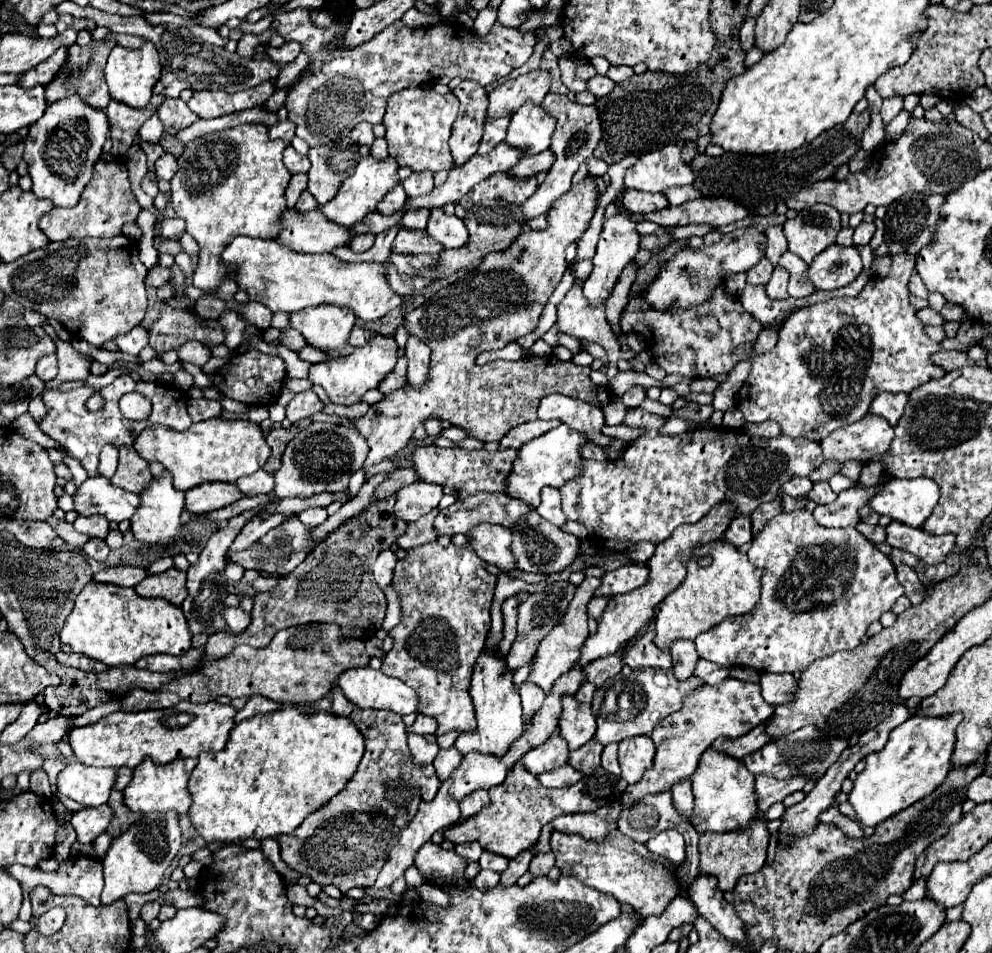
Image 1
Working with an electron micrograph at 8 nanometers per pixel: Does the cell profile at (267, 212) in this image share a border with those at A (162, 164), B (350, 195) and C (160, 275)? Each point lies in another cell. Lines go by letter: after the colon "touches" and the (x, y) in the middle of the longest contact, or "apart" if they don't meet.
A: touches (177, 169)
B: apart
C: apart

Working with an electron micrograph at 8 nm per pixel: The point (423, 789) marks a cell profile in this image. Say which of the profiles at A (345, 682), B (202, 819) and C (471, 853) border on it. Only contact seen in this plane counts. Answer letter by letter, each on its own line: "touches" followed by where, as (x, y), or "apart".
A: touches (364, 708)
B: touches (349, 779)
C: apart

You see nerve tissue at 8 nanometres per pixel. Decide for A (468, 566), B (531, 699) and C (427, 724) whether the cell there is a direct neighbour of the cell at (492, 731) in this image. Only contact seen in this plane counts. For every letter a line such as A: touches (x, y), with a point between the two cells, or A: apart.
A: touches (471, 695)
B: touches (520, 703)
C: apart

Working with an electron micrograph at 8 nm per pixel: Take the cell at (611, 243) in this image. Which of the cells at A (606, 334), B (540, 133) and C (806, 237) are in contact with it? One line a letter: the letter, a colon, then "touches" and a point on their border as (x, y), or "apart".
A: touches (587, 298)
B: apart
C: apart

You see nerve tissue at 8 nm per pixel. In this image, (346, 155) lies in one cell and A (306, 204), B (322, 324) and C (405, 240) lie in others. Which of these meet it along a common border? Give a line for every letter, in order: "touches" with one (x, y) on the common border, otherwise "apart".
A: touches (313, 196)
B: apart
C: apart

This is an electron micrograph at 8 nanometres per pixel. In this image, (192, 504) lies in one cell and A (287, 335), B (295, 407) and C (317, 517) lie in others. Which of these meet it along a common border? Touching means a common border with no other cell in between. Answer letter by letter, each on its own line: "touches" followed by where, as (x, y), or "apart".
A: apart
B: apart
C: apart

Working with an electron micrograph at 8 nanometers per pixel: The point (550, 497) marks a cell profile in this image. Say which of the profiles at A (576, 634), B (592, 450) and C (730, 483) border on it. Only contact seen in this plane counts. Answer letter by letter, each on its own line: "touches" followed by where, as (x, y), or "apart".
A: apart
B: apart
C: touches (561, 505)

